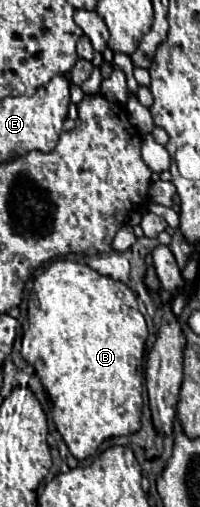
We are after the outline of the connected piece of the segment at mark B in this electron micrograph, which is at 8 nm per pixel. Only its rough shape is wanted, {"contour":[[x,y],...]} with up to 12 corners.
{"contour":[[58,259],[22,357],[76,459],[140,429],[136,293]]}

